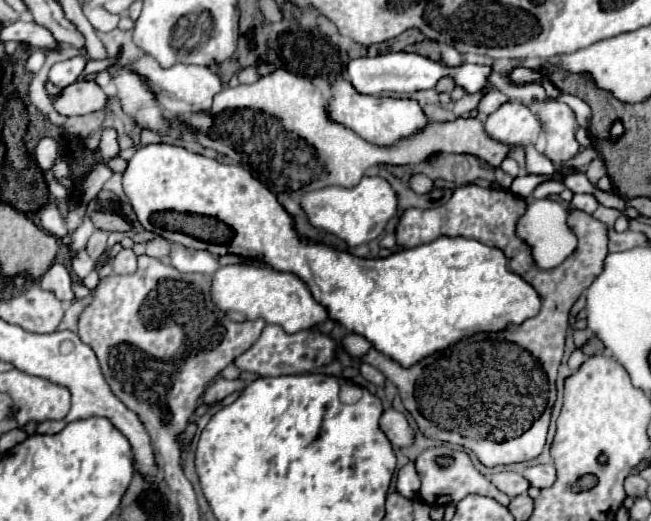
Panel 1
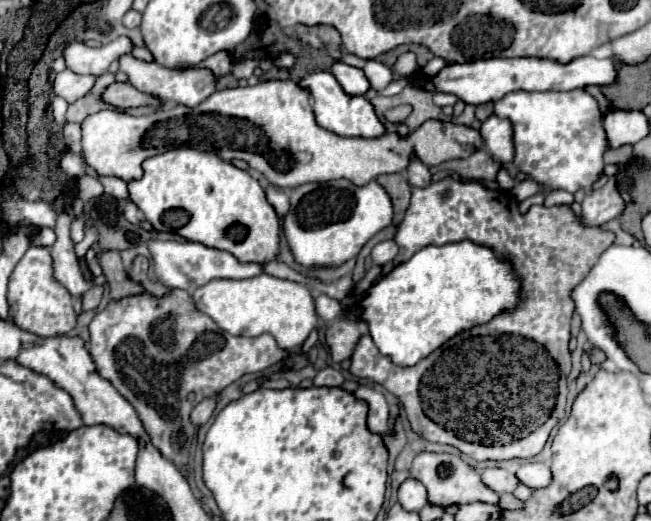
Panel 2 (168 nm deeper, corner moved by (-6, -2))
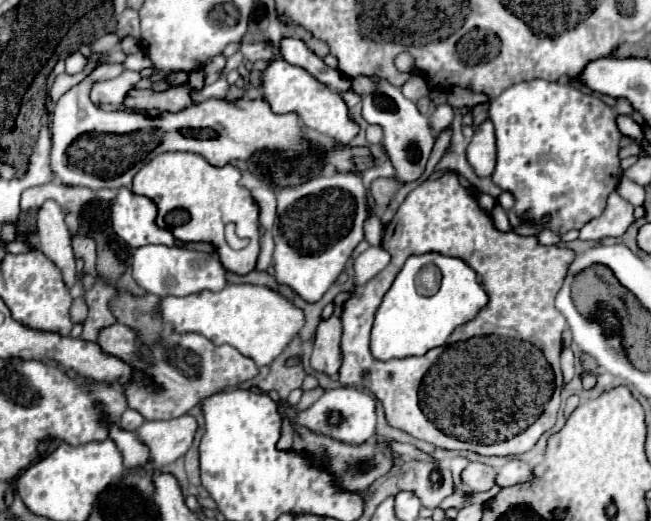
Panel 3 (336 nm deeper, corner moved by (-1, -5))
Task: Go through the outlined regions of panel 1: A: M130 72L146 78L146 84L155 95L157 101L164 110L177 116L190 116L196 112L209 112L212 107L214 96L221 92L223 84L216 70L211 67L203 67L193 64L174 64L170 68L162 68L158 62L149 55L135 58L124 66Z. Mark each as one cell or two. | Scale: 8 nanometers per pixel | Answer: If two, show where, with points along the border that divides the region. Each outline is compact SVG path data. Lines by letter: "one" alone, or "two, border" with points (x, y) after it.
A: one

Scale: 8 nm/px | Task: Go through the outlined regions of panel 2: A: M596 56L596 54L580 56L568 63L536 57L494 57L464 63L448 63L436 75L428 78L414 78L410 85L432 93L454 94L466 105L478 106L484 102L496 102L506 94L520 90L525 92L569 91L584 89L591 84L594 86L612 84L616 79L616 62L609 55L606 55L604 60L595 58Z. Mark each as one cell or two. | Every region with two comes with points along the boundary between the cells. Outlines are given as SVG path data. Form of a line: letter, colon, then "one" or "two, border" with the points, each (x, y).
A: one

